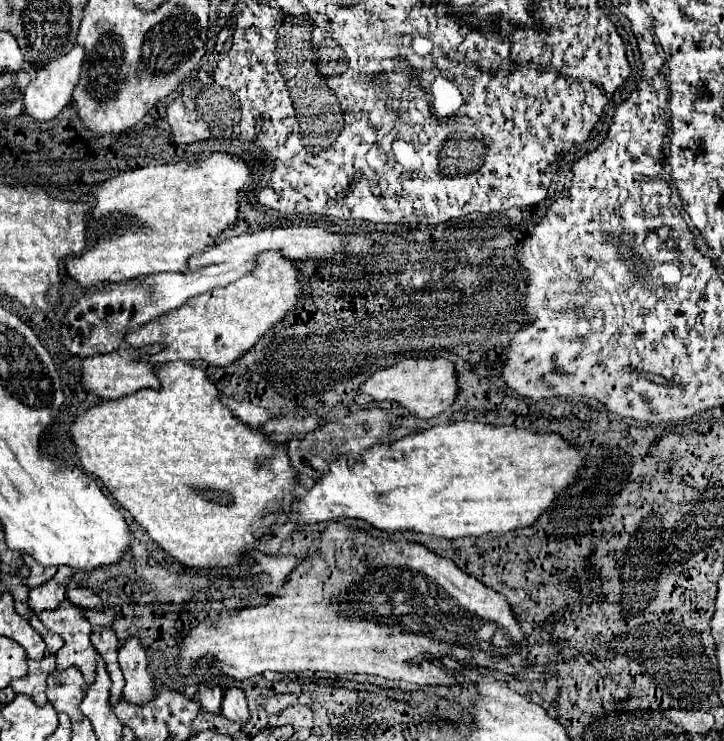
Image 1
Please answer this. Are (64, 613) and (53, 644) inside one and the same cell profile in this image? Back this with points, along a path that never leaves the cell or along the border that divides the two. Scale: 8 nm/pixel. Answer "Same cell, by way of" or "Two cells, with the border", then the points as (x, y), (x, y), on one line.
Two cells, with the border (36, 615), (45, 625), (45, 628), (48, 628), (51, 632), (56, 632), (63, 638), (63, 647), (56, 654)

